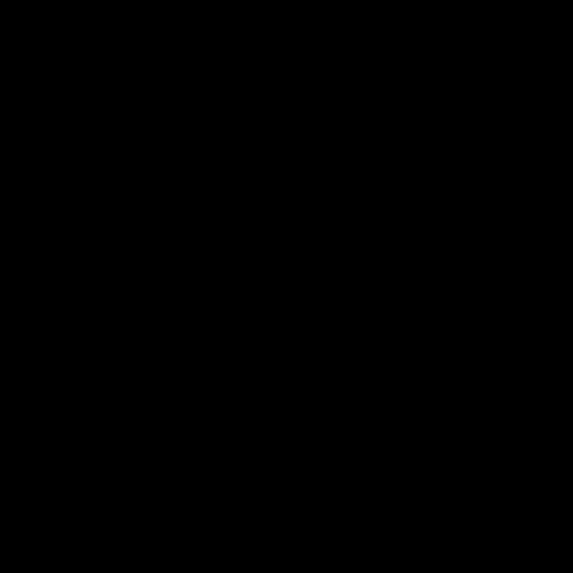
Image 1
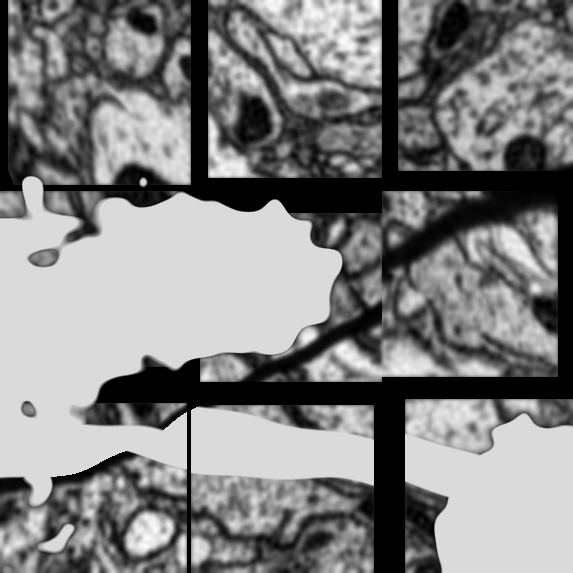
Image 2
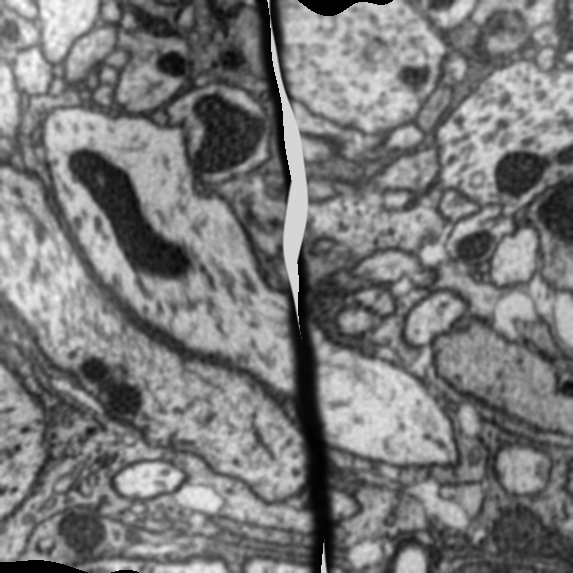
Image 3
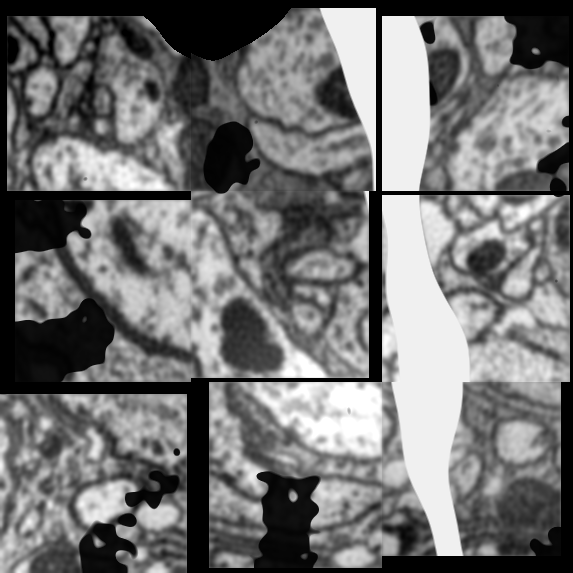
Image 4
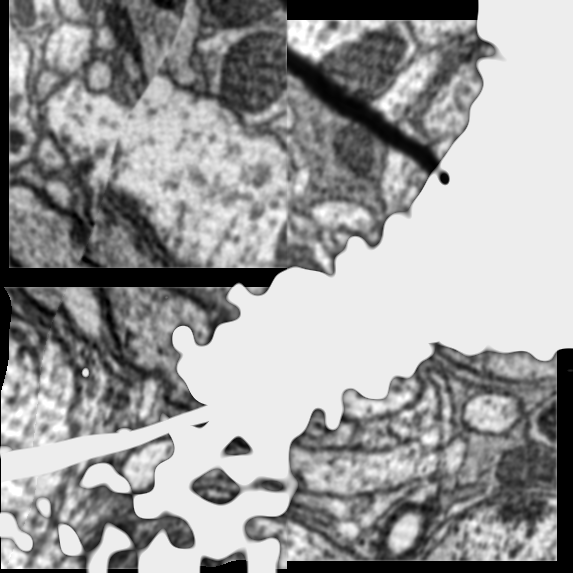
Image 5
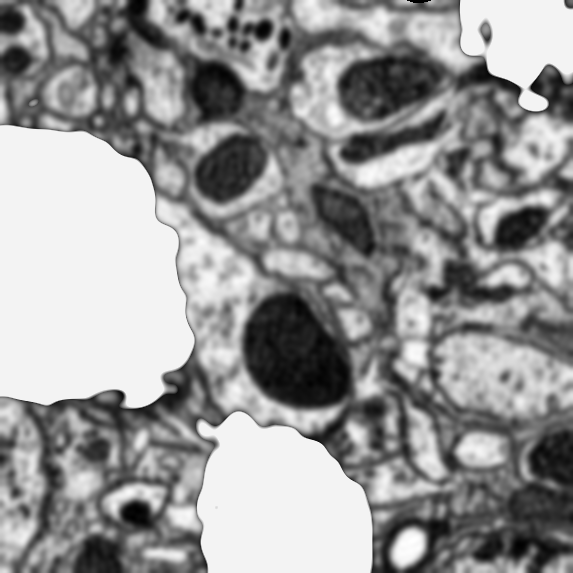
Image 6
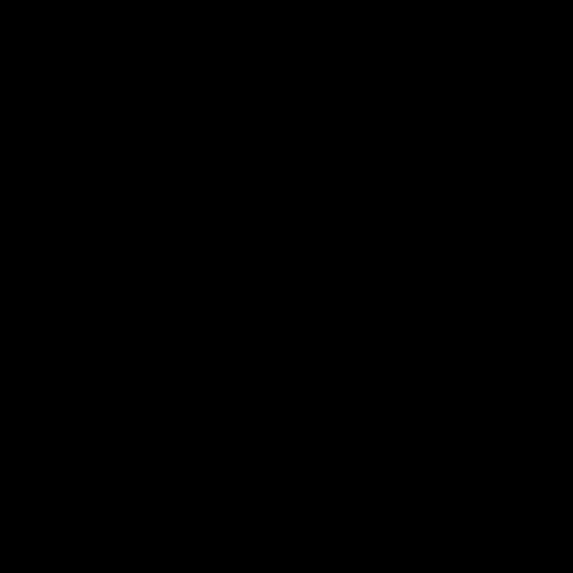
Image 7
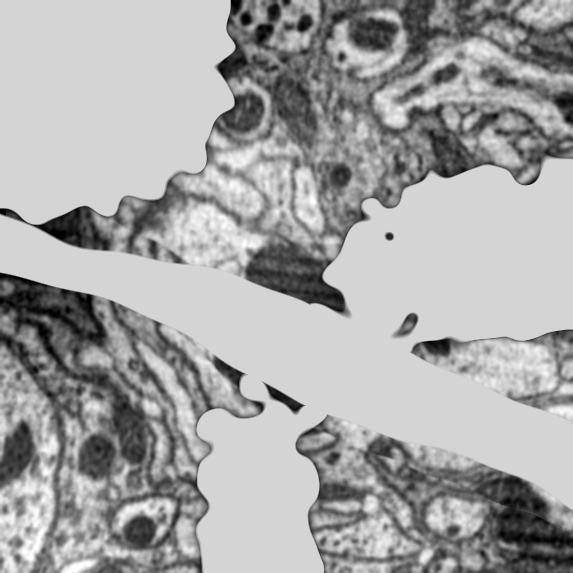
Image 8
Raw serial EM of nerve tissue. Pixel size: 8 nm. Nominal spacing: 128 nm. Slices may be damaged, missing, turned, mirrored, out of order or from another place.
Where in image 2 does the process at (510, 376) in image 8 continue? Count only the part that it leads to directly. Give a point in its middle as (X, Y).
(442, 279)

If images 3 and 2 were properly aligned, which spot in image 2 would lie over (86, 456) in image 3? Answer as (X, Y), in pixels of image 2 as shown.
(88, 508)

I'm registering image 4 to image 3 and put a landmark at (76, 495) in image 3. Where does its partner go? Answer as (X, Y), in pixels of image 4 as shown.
(44, 532)

